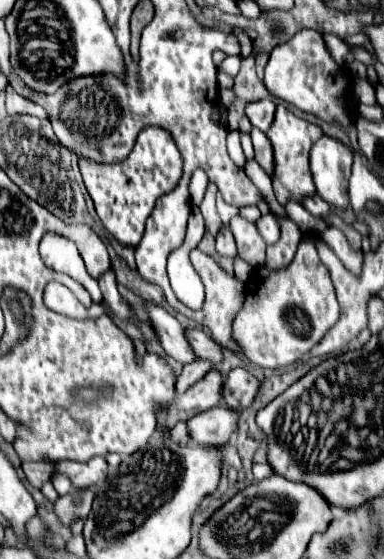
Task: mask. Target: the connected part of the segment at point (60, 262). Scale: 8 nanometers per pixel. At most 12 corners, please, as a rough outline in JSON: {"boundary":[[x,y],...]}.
{"boundary":[[45,235],[39,243],[49,269],[71,275],[103,303],[97,279],[87,275],[73,241]]}

